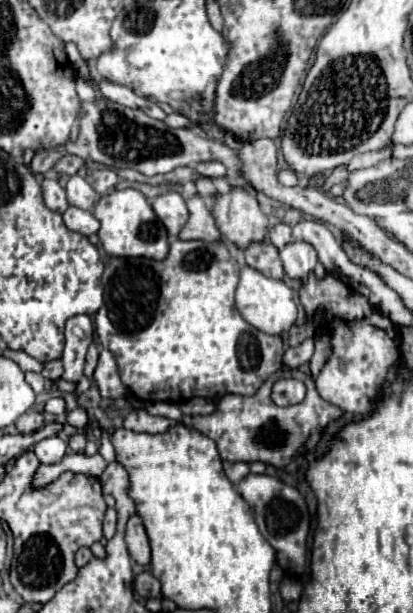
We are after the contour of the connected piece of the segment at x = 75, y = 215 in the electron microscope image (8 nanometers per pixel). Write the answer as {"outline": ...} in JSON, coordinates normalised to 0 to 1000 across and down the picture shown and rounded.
{"outline":[[[165,338],[150,354],[155,354],[155,364],[165,367],[165,374],[189,377],[199,383],[223,383],[223,380],[237,380],[237,374],[242,374],[242,361],[228,354],[223,344]]]}

